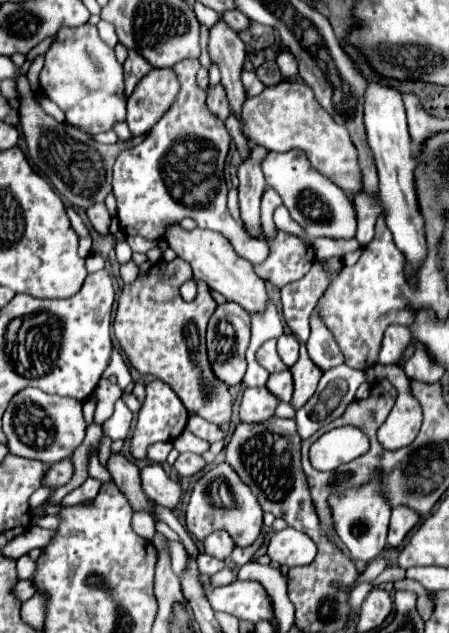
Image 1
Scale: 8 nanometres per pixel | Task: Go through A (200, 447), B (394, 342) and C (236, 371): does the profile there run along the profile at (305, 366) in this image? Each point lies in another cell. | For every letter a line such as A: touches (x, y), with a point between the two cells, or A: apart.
A: apart
B: apart
C: apart

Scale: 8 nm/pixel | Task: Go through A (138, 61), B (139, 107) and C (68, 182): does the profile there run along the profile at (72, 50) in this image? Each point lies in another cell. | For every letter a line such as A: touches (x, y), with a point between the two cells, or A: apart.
A: touches (123, 80)
B: touches (126, 108)
C: touches (79, 128)

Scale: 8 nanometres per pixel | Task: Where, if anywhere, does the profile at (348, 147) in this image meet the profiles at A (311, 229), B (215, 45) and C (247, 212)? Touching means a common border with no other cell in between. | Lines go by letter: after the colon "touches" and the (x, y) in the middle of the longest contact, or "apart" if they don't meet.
A: touches (315, 168)
B: touches (241, 112)
C: touches (261, 145)

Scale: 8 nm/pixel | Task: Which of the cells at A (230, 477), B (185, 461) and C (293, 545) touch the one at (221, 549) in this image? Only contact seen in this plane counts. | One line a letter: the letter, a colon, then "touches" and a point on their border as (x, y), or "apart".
A: touches (223, 530)
B: apart
C: apart

